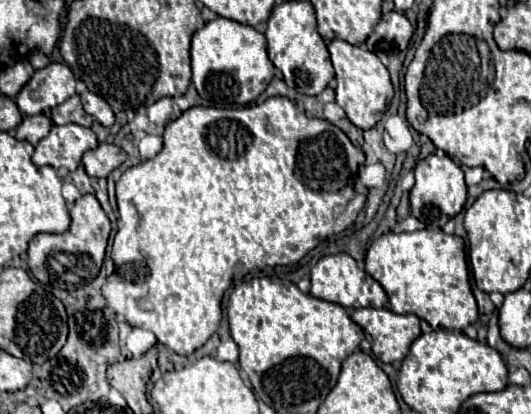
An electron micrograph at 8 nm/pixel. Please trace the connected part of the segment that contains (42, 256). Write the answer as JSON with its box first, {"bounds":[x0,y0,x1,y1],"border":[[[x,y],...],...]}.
{"bounds":[28,194,110,290],"border":[[[84,194],[70,208],[72,224],[62,234],[36,234],[28,246],[28,268],[34,278],[42,284],[62,288],[62,290],[78,290],[90,280],[94,280],[100,272],[106,242],[110,236],[110,220],[104,214],[100,202],[94,194]]]}

